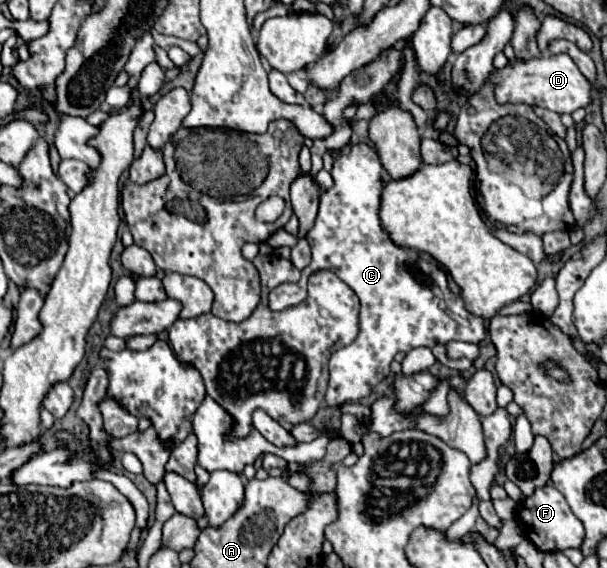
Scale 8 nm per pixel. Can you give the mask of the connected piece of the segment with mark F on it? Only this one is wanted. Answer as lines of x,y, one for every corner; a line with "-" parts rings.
547,483
545,487
539,487
531,497
523,499
519,503
517,515
519,515
519,525
523,529
523,535
531,543
535,543
541,551
565,551
571,547
581,547
583,543
585,529
581,521
573,515
565,497
551,483

